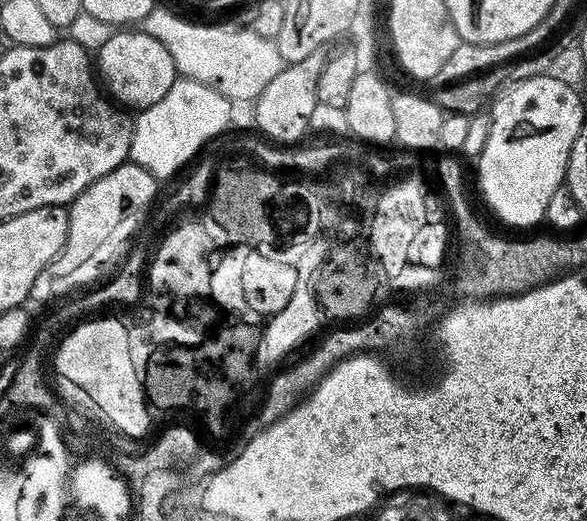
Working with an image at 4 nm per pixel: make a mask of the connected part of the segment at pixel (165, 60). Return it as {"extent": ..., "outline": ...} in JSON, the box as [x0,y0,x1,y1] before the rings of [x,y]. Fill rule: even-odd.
{"extent":[98,28,178,108],"outline":[[[136,28],[113,32],[106,44],[102,44],[98,51],[98,74],[107,93],[124,108],[143,108],[157,104],[178,78],[170,52],[154,36],[141,33]]]}

